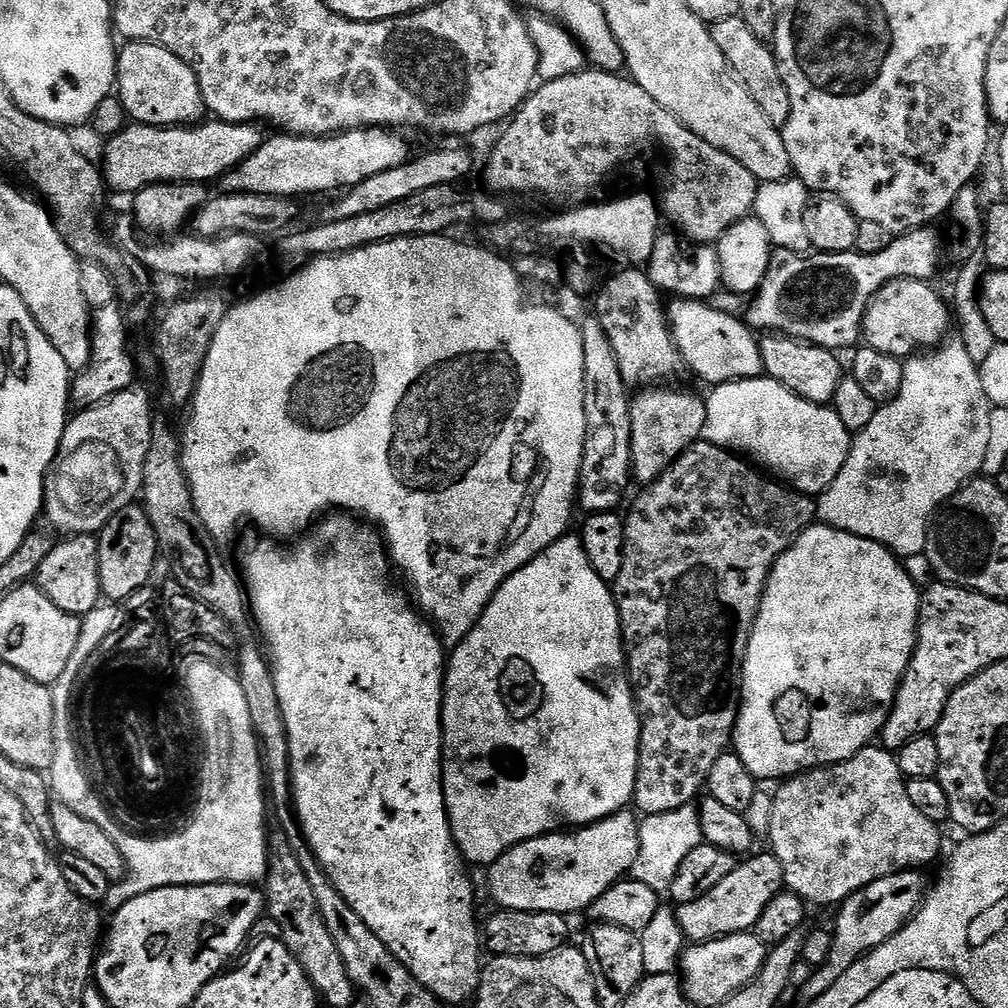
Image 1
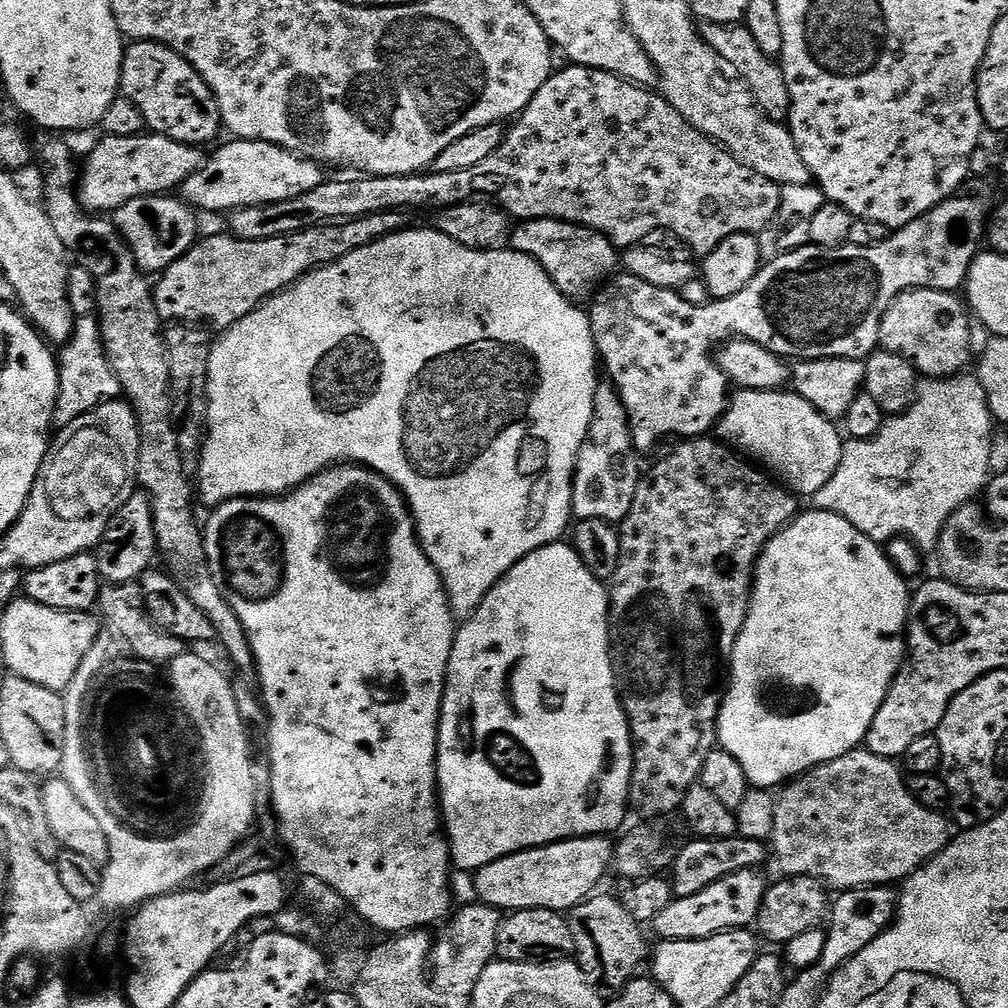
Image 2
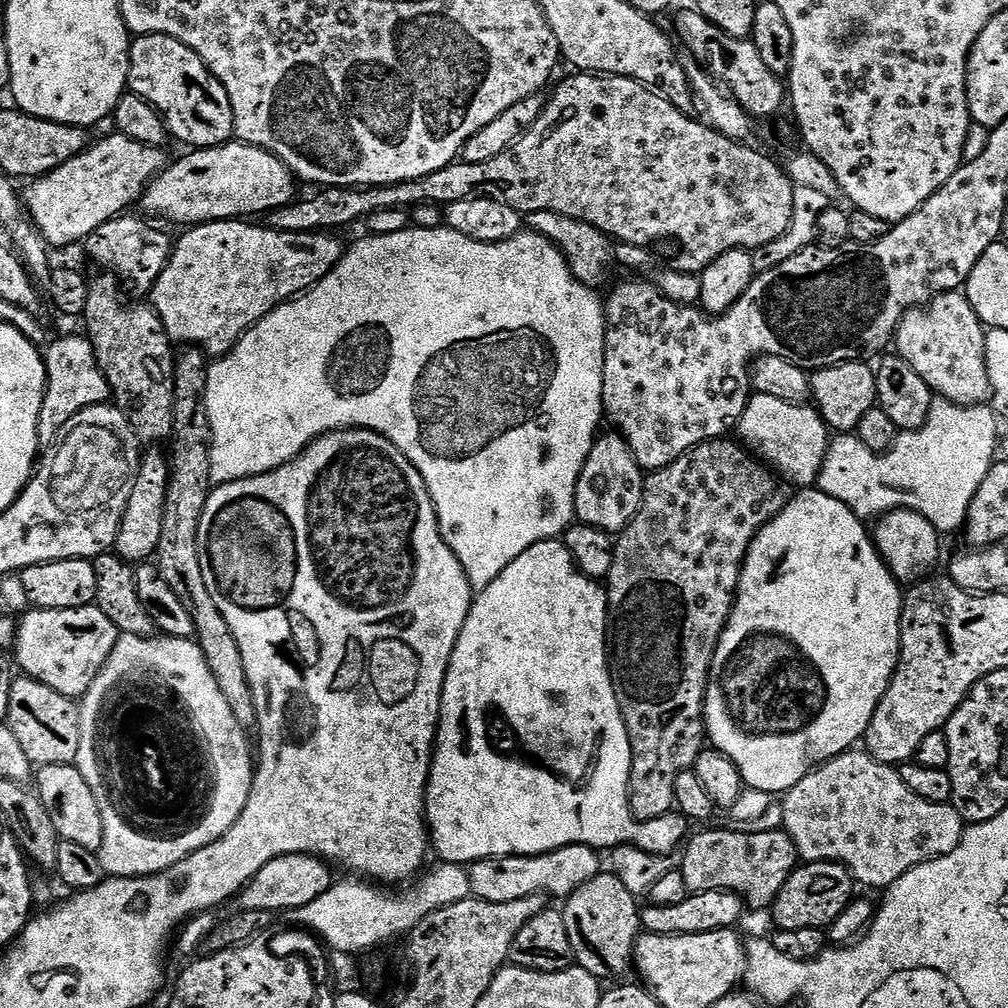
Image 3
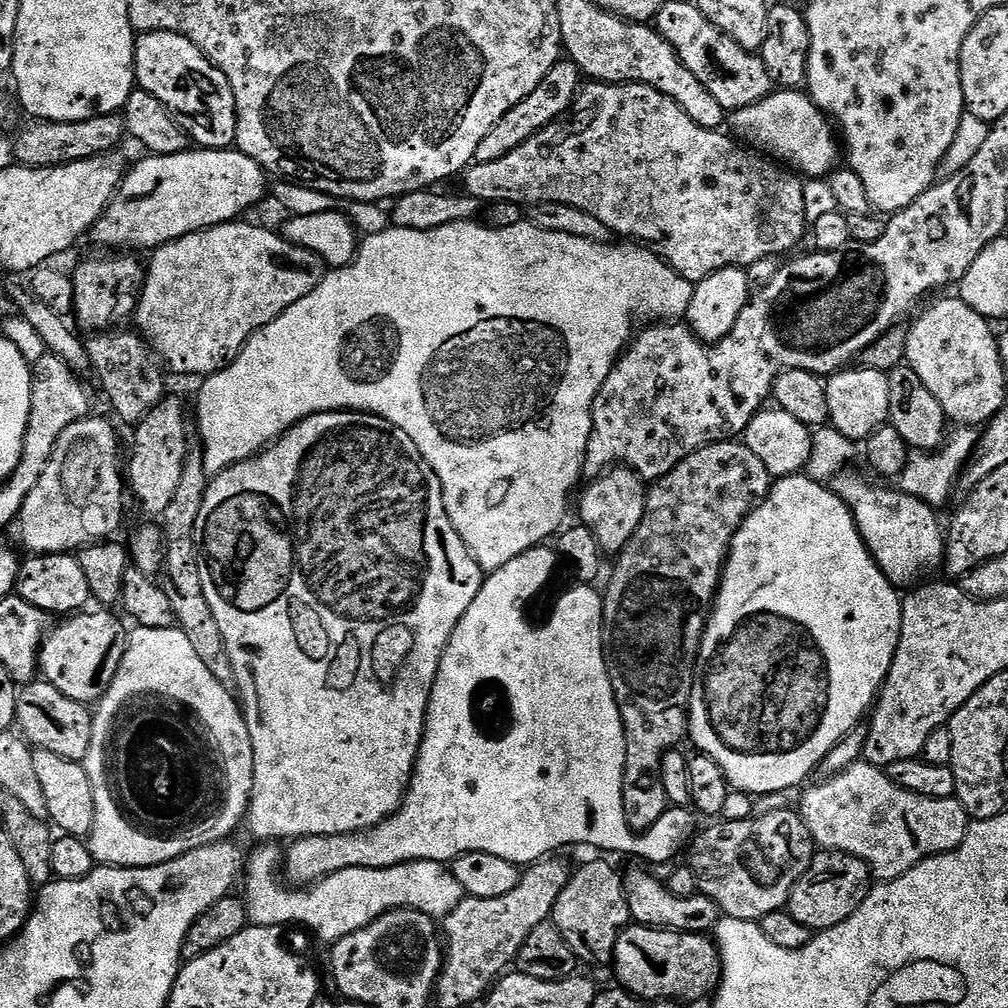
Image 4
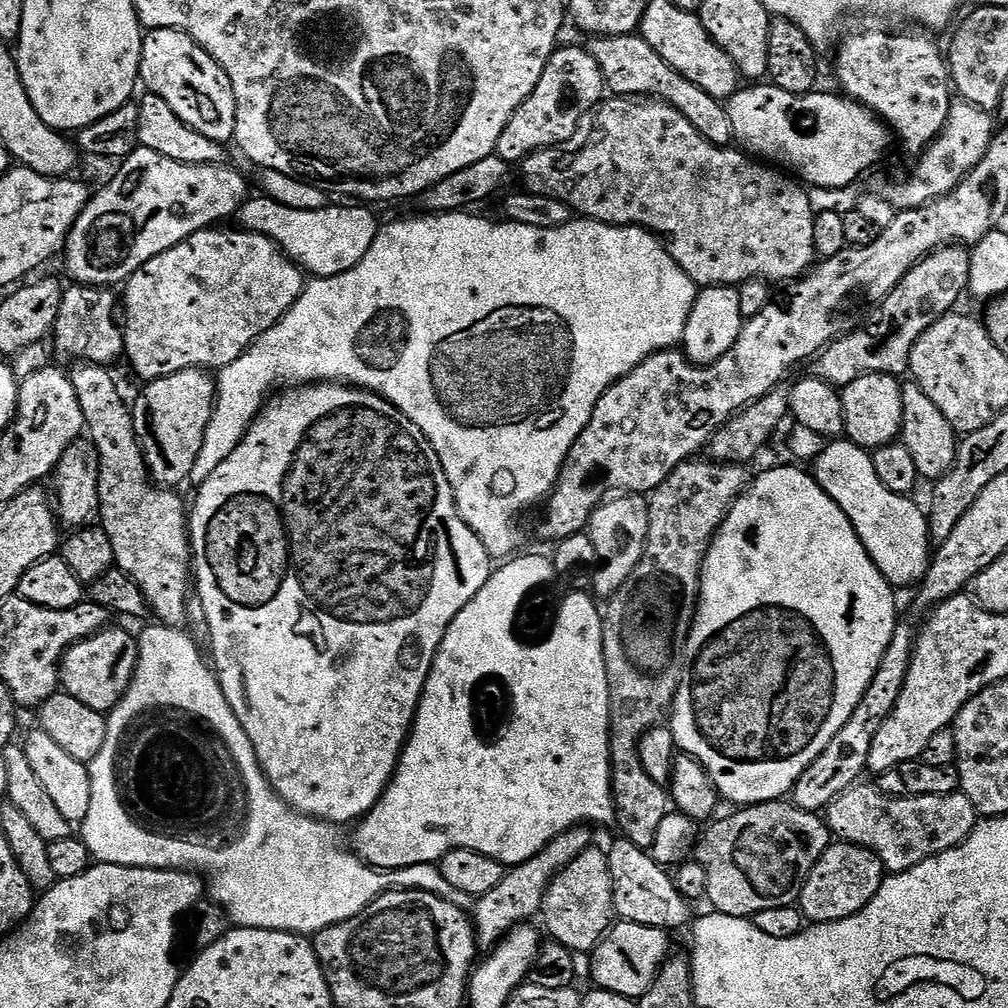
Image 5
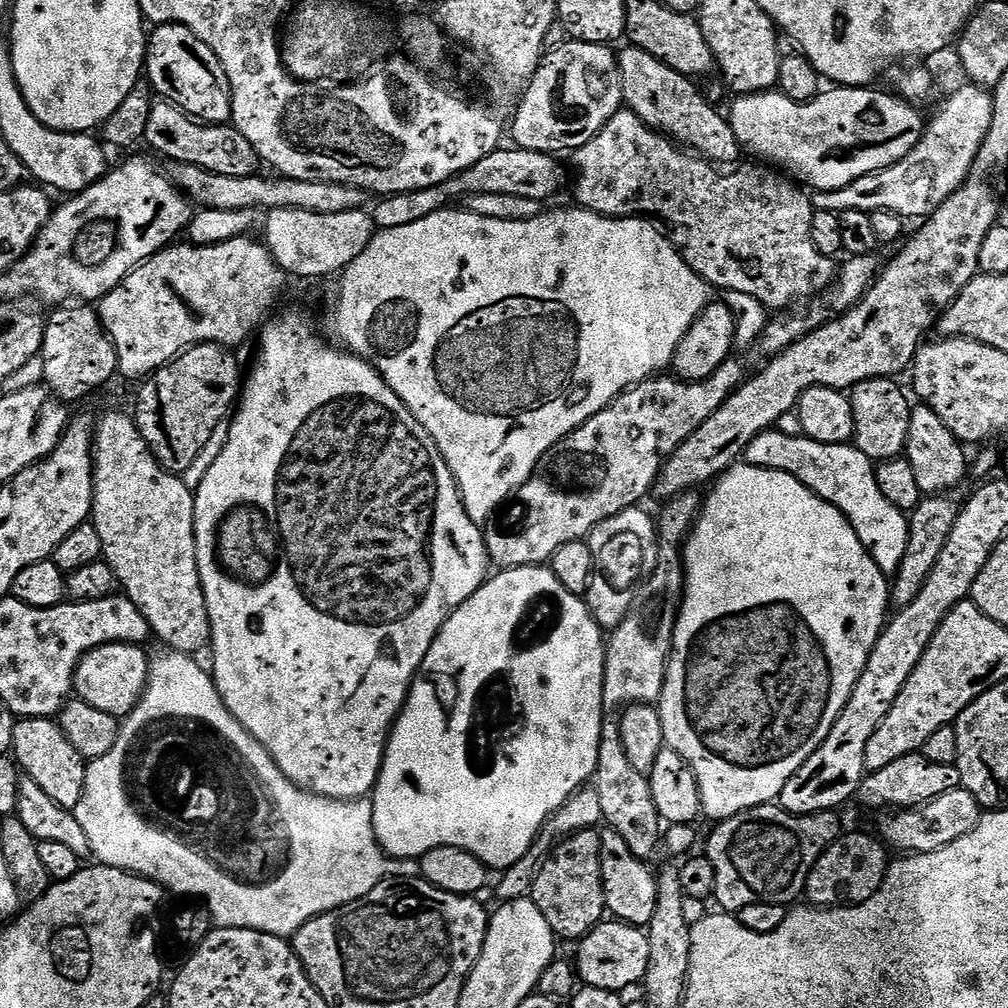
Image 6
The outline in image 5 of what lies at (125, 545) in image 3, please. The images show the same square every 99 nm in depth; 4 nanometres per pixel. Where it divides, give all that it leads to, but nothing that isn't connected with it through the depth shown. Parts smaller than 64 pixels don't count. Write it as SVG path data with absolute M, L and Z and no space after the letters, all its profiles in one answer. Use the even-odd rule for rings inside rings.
M202 368L178 370L166 378L149 380L143 385L140 397L131 401L132 425L140 439L140 449L144 451L144 465L155 483L170 489L191 477L198 462L198 450L202 450L206 438L206 426L210 426L210 414L216 405L216 381L211 371Z

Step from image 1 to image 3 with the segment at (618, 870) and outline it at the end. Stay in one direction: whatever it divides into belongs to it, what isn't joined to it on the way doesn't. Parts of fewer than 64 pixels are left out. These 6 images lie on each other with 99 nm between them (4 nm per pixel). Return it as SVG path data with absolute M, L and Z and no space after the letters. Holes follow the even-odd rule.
M571 844L553 852L544 852L541 856L494 856L491 860L475 860L467 865L472 896L495 904L537 894L566 898L575 888L600 875L600 856L595 848Z

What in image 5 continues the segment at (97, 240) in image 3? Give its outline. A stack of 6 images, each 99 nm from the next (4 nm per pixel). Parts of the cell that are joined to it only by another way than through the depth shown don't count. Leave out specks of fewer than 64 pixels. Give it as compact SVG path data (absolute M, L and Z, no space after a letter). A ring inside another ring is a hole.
M73 283L70 286L64 288L64 297L62 298L62 306L60 307L60 313L58 314L58 318L56 319L56 325L52 328L52 334L50 337L51 347L54 349L56 347L56 352L61 356L62 359L68 360L67 362L79 362L82 364L102 364L105 366L112 366L112 363L115 362L116 359L121 359L124 356L124 325L122 323L122 300L119 295L116 296L111 287L108 286L97 286L94 284L78 284Z

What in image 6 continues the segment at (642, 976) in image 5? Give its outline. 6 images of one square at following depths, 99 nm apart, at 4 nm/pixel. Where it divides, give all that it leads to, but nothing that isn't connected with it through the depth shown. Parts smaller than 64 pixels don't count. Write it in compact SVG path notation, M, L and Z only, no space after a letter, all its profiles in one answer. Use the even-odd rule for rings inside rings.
M615 918L605 919L579 941L574 963L581 985L623 993L641 983L650 962L650 942L647 931L635 924L626 924Z

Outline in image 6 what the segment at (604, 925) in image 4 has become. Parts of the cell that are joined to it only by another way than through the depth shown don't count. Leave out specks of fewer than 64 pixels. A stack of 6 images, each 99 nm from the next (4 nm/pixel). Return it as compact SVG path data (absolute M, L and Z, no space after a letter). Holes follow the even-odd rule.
M587 828L556 845L534 878L530 899L536 903L538 910L542 910L542 918L550 922L553 932L561 941L579 941L605 919L601 858L600 832L595 828Z

